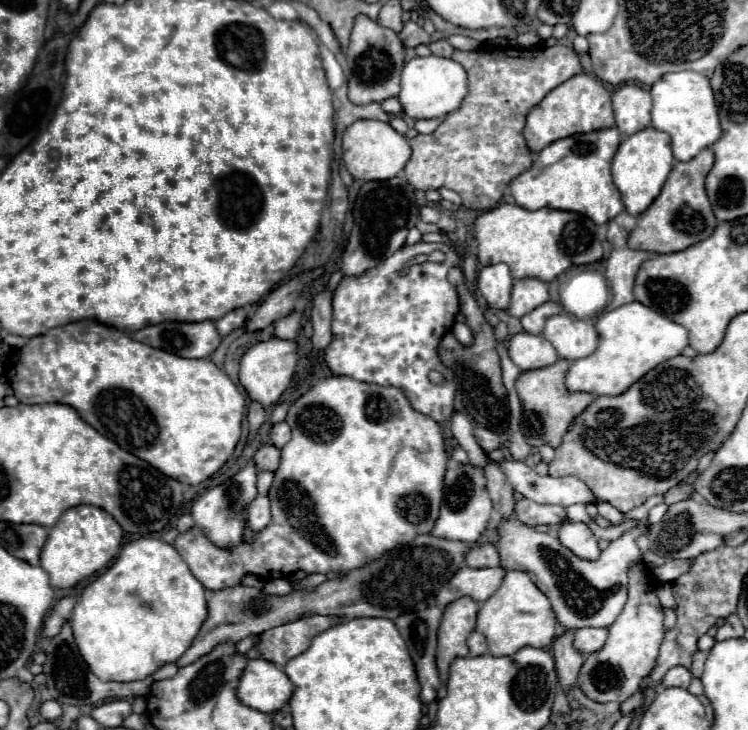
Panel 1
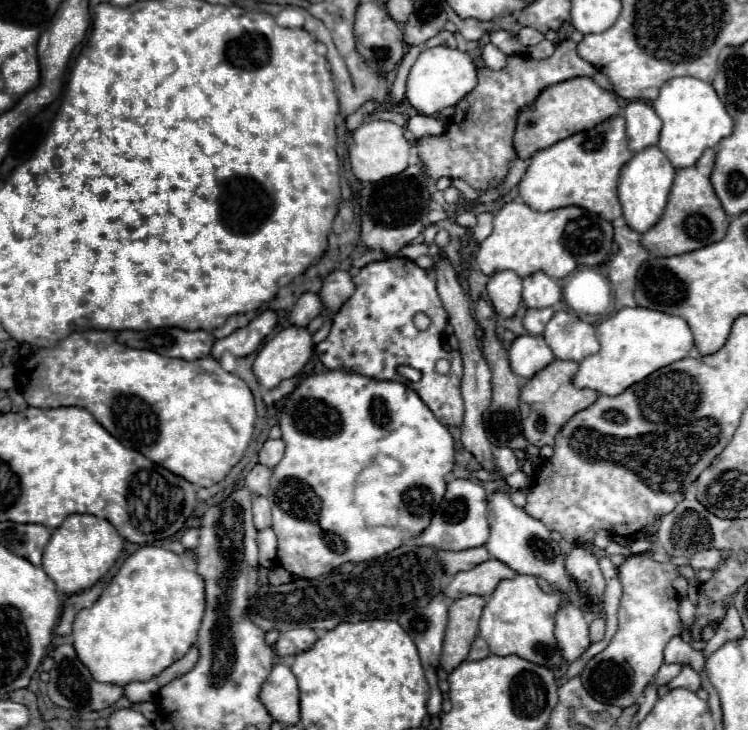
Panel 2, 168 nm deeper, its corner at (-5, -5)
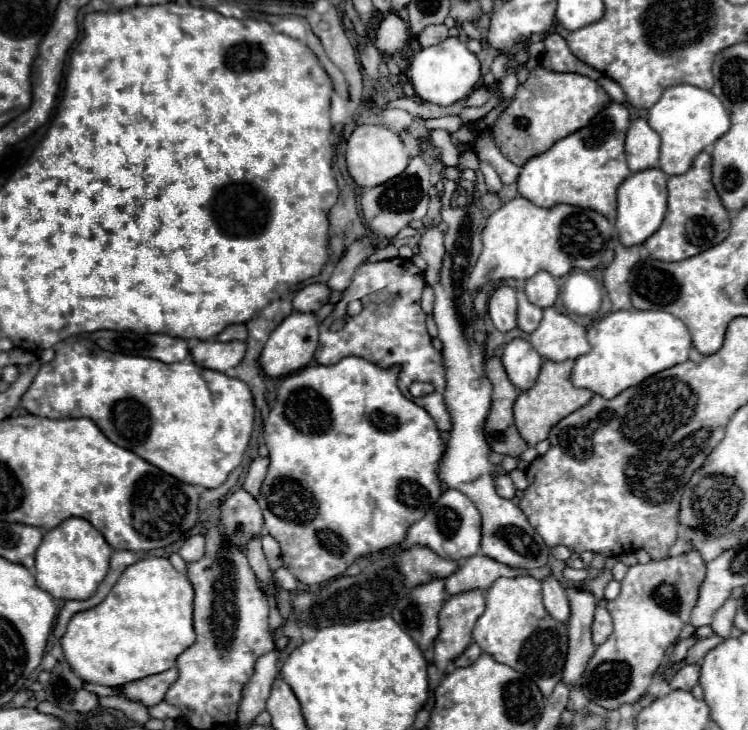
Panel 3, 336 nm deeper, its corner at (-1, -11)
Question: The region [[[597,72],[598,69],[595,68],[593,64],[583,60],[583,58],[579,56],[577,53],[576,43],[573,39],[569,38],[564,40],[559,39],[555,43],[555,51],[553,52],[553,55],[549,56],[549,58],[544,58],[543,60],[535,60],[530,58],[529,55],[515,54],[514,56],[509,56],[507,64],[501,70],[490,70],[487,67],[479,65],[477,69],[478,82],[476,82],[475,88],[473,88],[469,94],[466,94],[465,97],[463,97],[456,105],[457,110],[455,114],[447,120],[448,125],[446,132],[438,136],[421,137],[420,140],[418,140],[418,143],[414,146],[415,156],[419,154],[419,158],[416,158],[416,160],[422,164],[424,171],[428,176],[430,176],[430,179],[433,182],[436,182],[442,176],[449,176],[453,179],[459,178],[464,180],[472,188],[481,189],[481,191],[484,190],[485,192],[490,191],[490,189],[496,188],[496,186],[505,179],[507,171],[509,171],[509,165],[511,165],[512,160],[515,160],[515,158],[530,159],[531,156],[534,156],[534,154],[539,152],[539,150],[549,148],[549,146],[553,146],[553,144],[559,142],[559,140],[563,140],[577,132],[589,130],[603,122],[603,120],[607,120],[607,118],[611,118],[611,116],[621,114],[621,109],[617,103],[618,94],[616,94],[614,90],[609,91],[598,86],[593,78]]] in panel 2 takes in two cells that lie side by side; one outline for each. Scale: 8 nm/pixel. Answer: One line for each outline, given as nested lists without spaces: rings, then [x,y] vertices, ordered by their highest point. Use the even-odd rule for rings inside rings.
[[[569,38],[559,39],[555,43],[553,55],[543,60],[535,60],[530,58],[529,55],[515,54],[509,56],[507,64],[501,70],[490,70],[479,65],[477,69],[478,82],[476,82],[475,88],[456,105],[455,114],[447,120],[446,132],[438,136],[421,137],[414,146],[415,156],[419,154],[419,158],[416,158],[416,160],[422,164],[424,171],[433,182],[436,182],[442,176],[449,176],[453,179],[464,180],[472,188],[481,189],[485,192],[490,191],[505,179],[512,160],[518,158],[513,147],[513,136],[515,135],[516,119],[521,108],[532,104],[539,92],[546,86],[569,80],[569,78],[593,77],[597,72],[598,69],[593,64],[579,56],[576,43]]]
[[[593,77],[569,78],[569,80],[546,86],[539,92],[532,104],[521,108],[517,116],[513,136],[513,147],[517,157],[530,159],[539,150],[549,148],[559,140],[577,132],[589,130],[611,116],[620,115],[621,109],[617,99],[618,94],[614,90],[601,88]]]

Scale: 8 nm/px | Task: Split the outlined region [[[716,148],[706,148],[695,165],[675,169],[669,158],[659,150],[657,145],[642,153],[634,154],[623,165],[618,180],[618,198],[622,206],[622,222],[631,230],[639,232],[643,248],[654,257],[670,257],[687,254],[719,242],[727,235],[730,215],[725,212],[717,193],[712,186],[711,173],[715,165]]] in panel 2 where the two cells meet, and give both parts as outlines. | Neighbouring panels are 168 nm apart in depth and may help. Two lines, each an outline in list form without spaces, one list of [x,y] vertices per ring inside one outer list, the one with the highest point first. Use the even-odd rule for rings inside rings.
[[[657,145],[634,154],[631,160],[623,165],[618,180],[618,198],[622,206],[623,224],[643,235],[659,222],[666,208],[675,171],[669,158]]]
[[[706,148],[695,165],[678,168],[659,222],[641,235],[643,248],[654,257],[687,254],[719,242],[727,235],[730,215],[725,212],[712,186],[711,173],[715,165],[716,148]]]

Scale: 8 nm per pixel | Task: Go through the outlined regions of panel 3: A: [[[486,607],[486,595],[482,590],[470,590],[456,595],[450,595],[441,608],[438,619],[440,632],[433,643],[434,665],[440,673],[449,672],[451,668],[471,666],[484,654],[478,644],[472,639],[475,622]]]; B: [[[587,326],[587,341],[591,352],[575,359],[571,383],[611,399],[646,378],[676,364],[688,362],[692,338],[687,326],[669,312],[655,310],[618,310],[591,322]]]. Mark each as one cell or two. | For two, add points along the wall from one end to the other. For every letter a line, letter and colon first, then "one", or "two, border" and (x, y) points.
A: two, border (472, 639), (452, 662), (452, 667)
B: one

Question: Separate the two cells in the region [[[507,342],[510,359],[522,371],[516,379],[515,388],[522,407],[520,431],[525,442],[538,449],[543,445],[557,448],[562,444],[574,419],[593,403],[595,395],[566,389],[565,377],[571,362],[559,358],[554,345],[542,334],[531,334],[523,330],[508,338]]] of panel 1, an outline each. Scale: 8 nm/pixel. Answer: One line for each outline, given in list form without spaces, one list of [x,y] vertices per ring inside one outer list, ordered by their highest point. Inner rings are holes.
[[[523,330],[508,338],[507,342],[509,357],[522,372],[549,367],[559,359],[554,345],[542,334]]]
[[[559,358],[554,365],[546,368],[523,371],[516,379],[515,388],[522,407],[520,431],[526,443],[534,448],[549,445],[557,448],[572,426],[572,422],[586,407],[593,403],[595,395],[583,392],[571,392],[565,387],[565,377],[570,361]]]

